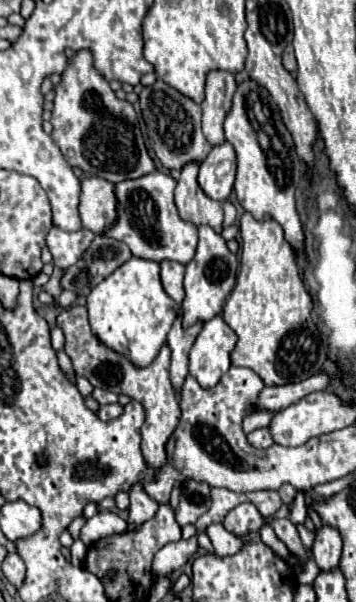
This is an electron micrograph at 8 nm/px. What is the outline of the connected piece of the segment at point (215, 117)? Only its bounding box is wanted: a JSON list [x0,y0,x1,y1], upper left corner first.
[201,70,237,146]

